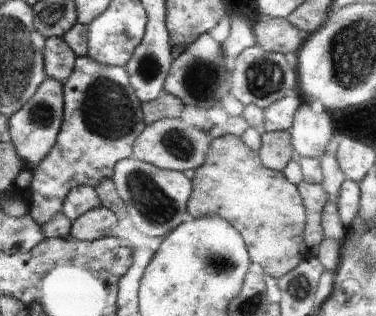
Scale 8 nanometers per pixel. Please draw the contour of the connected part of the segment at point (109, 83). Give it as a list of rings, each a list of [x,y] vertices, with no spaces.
[[[87,54],[77,57],[75,71],[64,84],[64,102],[64,122],[57,136],[57,144],[41,166],[31,171],[32,181],[27,189],[31,191],[30,218],[41,226],[50,223],[63,212],[66,199],[74,188],[96,188],[104,178],[112,178],[116,164],[133,155],[136,140],[146,125],[142,102],[133,88],[128,70],[123,66],[100,64]]]

